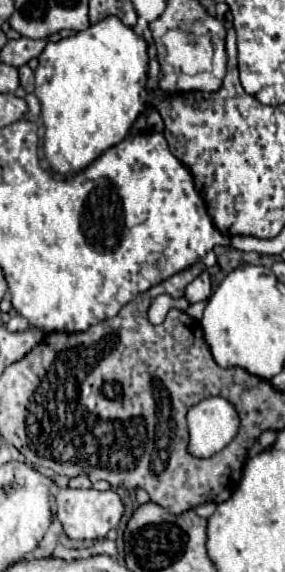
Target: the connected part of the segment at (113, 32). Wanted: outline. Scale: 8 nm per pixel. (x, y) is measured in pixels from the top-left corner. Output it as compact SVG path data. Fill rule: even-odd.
M107 17L91 25L87 31L57 43L49 41L35 71L35 95L41 103L41 117L45 125L43 151L49 167L61 175L79 173L103 151L123 141L137 115L145 111L145 103L153 97L153 93L147 91L147 43L135 35L131 27L123 25L119 17ZM109 125L117 125L117 139Z

